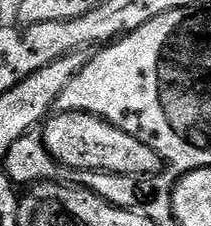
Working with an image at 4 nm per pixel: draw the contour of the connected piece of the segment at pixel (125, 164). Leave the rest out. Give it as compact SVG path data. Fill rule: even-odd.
M63 111L46 118L43 123L43 151L58 168L67 167L72 171L102 171L112 175L144 175L152 177L163 167L159 153L143 141L123 133L115 125L98 115L82 111Z

